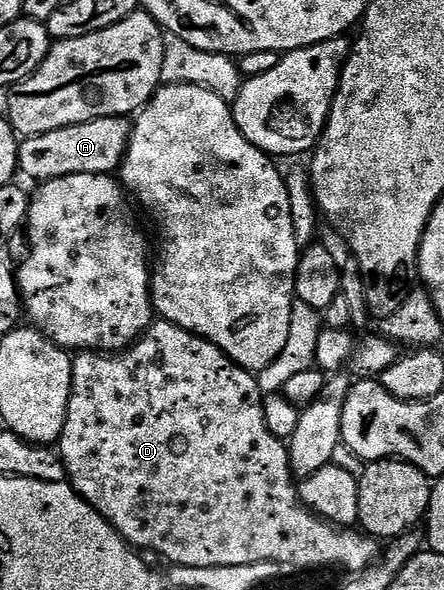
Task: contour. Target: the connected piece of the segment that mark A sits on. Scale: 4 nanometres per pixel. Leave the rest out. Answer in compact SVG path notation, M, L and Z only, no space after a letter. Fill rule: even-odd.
M113 115L68 125L52 133L32 135L21 140L18 165L21 174L45 181L69 175L110 175L121 168L130 144L132 123L129 118Z

